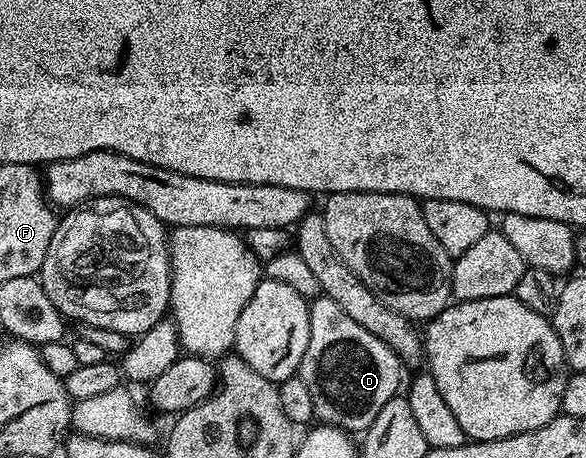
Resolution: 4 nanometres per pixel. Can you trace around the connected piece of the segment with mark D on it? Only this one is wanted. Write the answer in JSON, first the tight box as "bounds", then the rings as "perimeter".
{"bounds":[297,297,400,433],"perimeter":[[[320,297],[310,304],[310,309],[309,345],[297,377],[305,381],[313,397],[315,419],[320,424],[362,433],[381,413],[381,405],[400,394],[399,358],[385,341],[369,333],[369,329],[361,329],[333,300]]]}

